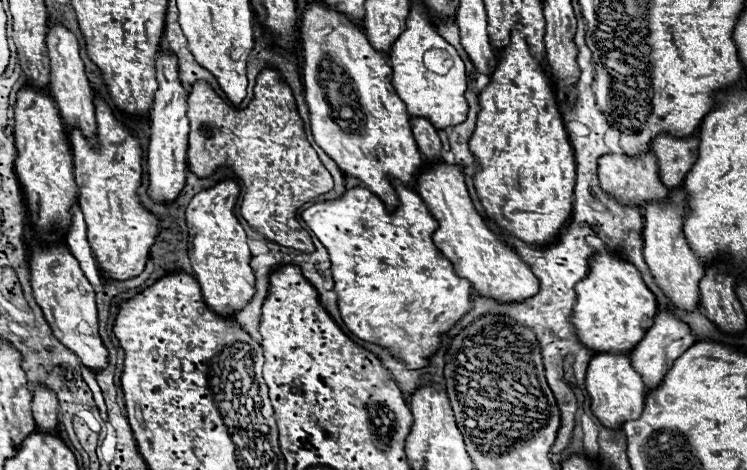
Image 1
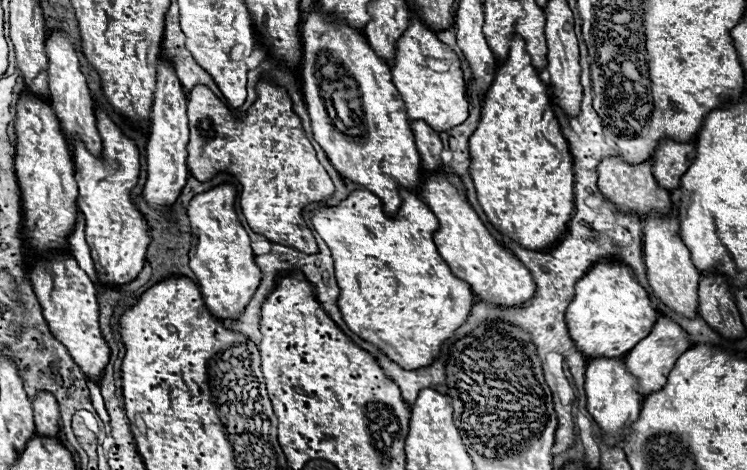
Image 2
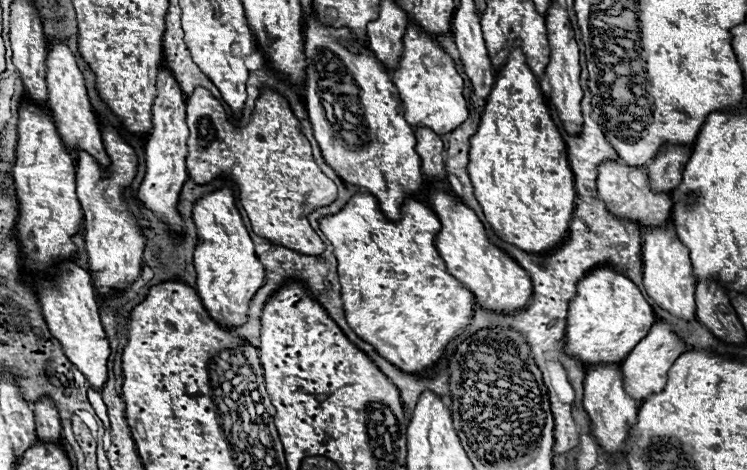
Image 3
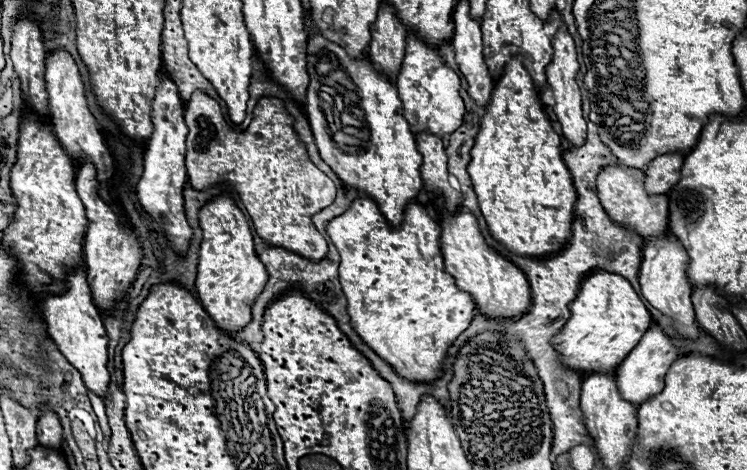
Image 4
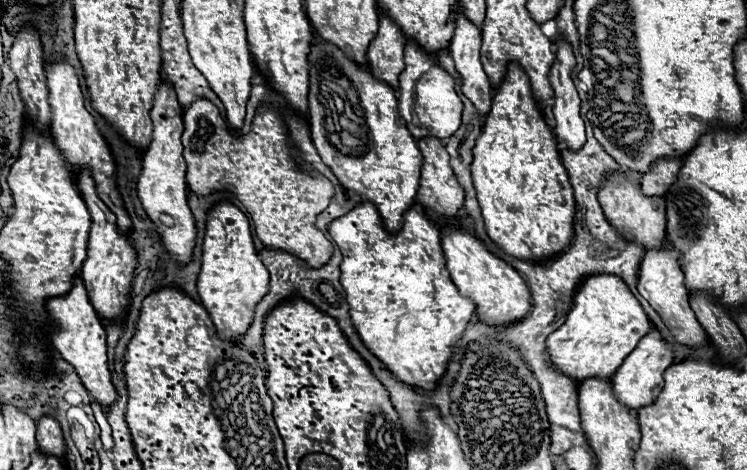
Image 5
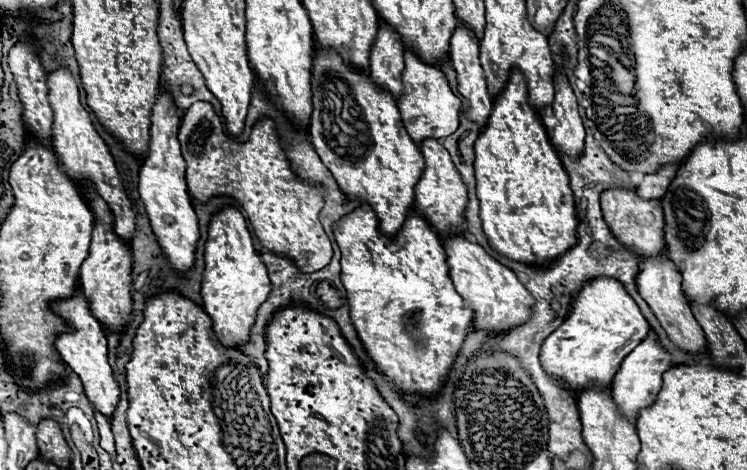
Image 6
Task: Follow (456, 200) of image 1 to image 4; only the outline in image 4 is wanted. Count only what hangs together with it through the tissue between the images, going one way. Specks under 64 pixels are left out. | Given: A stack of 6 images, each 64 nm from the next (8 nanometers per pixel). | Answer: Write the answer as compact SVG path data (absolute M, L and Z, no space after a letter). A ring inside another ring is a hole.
M442 210L440 226L440 244L446 270L454 276L456 286L474 298L476 306L480 306L480 314L488 318L514 318L526 314L526 310L530 308L530 284L524 272L512 262L504 260L484 242L474 214L464 210L446 214L446 210Z

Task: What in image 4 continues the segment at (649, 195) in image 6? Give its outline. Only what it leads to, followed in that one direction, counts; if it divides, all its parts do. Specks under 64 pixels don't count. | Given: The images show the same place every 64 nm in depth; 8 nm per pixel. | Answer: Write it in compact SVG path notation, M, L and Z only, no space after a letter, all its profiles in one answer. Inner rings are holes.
M672 152L654 158L646 168L644 188L648 194L666 194L674 182L678 182L678 170L682 168L686 152Z

